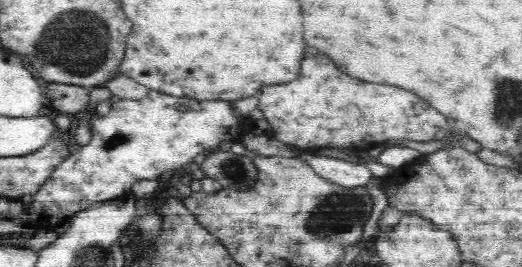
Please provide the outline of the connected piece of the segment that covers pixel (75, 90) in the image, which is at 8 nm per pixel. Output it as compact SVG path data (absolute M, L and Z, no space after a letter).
M52 83L48 87L47 97L52 97L48 103L52 103L52 107L60 113L80 113L90 103L89 87L80 85Z

